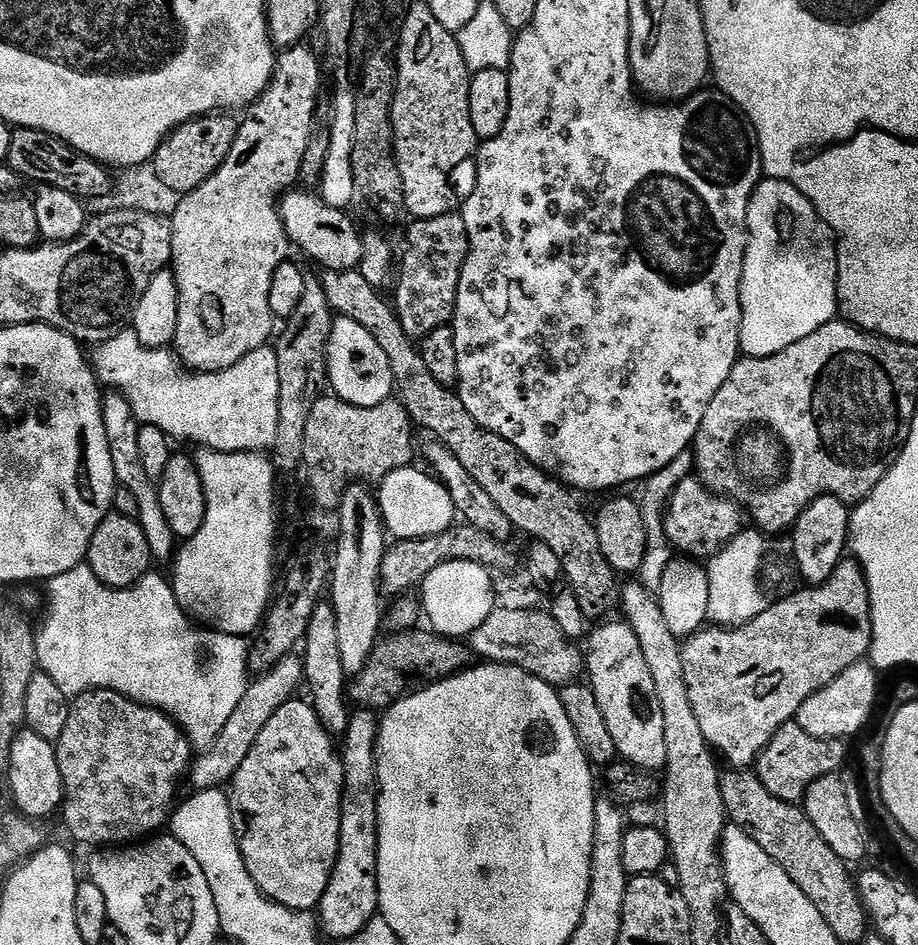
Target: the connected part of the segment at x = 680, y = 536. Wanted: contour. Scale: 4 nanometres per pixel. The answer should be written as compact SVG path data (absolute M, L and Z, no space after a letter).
M696 478L681 482L668 499L664 513L665 532L677 553L688 558L711 558L723 550L742 531L745 513L739 504L716 495Z

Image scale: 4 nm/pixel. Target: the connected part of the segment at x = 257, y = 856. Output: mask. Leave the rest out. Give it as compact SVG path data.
M293 698L287 700L282 706L278 706L274 718L270 718L270 722L266 722L262 734L258 734L258 742L254 742L250 754L246 754L246 762L242 762L242 766L238 766L237 772L232 776L228 801L232 811L236 841L240 847L244 865L246 870L250 870L250 878L254 878L258 890L262 890L262 894L266 894L274 902L292 908L295 912L312 912L319 905L322 894L326 894L326 886L330 882L338 858L340 811L342 810L342 790L344 789L344 761L338 751L337 741L318 722L318 714L312 709L311 703L307 699L300 699Z

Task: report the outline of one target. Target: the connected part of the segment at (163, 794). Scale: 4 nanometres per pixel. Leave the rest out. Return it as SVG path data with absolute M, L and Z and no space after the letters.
M105 688L84 692L71 701L71 706L66 730L62 730L62 738L54 741L58 770L64 783L62 817L69 834L80 844L124 846L159 833L163 829L160 827L169 823L176 791L180 788L179 780L189 775L194 759L192 744L180 725L156 708Z

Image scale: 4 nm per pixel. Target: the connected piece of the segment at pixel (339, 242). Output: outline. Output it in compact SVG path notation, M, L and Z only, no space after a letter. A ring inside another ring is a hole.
M289 190L285 192L278 204L280 217L284 223L284 229L286 230L289 241L295 247L297 244L314 263L321 264L321 269L327 271L354 271L359 269L363 258L363 235L361 230L356 229L355 222L348 217L349 213L343 208L331 208L315 191L296 191Z

